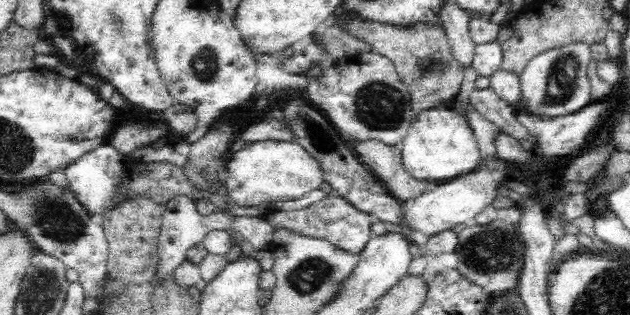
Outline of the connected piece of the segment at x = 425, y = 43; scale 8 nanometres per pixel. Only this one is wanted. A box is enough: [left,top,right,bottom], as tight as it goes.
[340,17,464,115]

